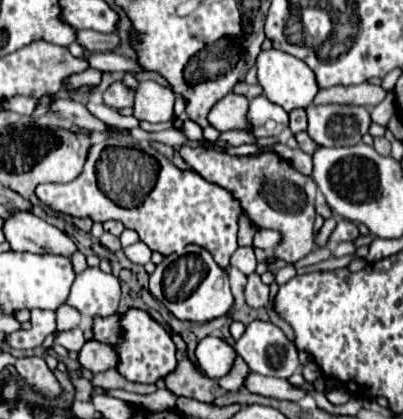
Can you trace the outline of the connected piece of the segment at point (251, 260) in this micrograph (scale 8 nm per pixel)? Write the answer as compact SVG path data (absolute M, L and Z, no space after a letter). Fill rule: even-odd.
M237 248L231 256L231 266L241 270L245 276L253 274L255 272L255 266L257 266L257 260L255 260L255 254L253 254L253 248Z

